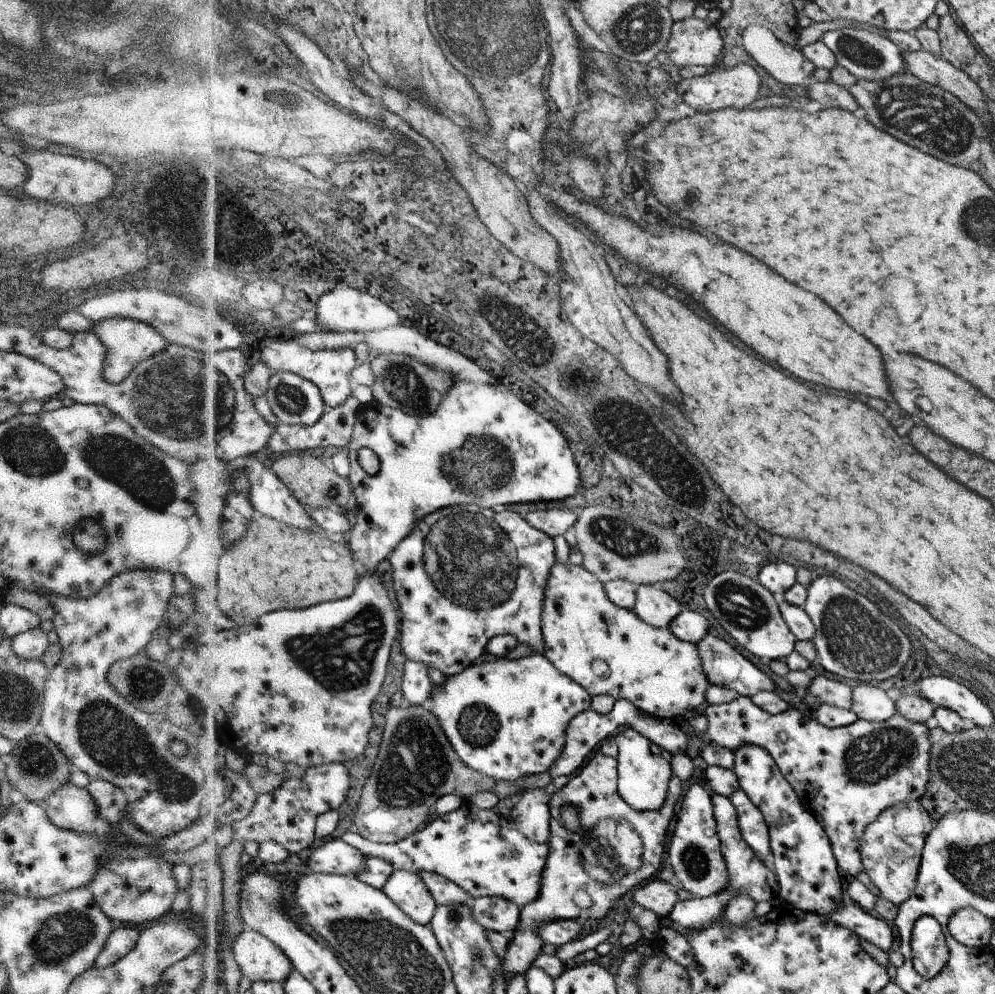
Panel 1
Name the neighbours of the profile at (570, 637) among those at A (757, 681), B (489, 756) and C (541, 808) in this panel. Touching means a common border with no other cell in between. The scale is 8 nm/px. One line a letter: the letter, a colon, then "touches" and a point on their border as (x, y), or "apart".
A: touches (701, 660)
B: touches (567, 675)
C: apart

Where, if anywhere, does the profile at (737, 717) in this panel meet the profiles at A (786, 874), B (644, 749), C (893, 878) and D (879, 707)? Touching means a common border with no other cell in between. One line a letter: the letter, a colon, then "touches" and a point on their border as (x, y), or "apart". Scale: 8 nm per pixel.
A: touches (780, 771)
B: apart
C: touches (872, 822)
D: touches (876, 721)

